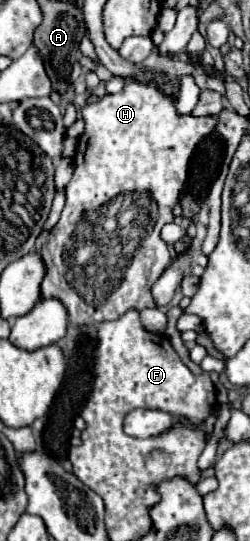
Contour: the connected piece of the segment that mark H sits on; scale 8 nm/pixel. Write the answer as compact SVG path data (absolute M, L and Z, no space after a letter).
M129 82L129 84L123 86L123 90L119 94L103 96L103 100L99 100L99 102L87 104L81 110L81 118L85 122L85 130L79 136L77 154L73 158L73 178L65 186L65 208L61 212L61 218L59 218L57 226L51 230L51 234L47 236L47 240L45 240L43 248L41 248L41 258L43 258L43 264L45 264L45 276L43 276L43 282L41 282L41 298L59 300L65 306L71 324L87 326L87 324L97 324L97 322L105 322L105 320L115 320L121 314L125 314L129 308L135 308L135 310L155 308L151 286L157 282L159 274L163 274L163 270L167 268L167 262L171 262L171 252L169 252L167 244L161 238L161 228L175 220L175 216L171 214L171 208L179 200L179 194L181 194L181 190L185 186L189 158L191 158L197 142L203 136L211 134L213 122L211 122L211 118L195 118L191 114L189 116L179 116L177 110L175 110L175 100L169 98L169 96L163 96L159 86L151 86L149 82Z

